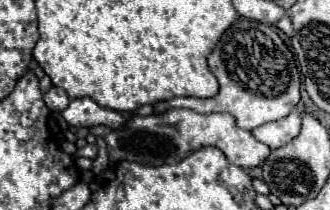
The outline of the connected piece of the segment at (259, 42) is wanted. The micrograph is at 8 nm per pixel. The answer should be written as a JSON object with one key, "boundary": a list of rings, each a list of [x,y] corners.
{"boundary":[[[238,18],[220,38],[220,42],[216,44],[214,52],[208,56],[208,66],[212,70],[212,74],[216,76],[218,84],[220,84],[220,92],[214,98],[172,98],[172,100],[164,100],[164,102],[156,102],[154,104],[154,112],[156,114],[164,114],[172,108],[190,108],[198,114],[212,114],[212,112],[228,112],[236,118],[236,124],[244,130],[254,130],[262,124],[274,122],[274,120],[282,120],[286,118],[296,104],[300,102],[300,76],[292,58],[292,52],[288,50],[288,46],[282,42],[282,38],[278,36],[278,30],[270,24],[260,24],[254,20],[246,20],[246,18]]]}

